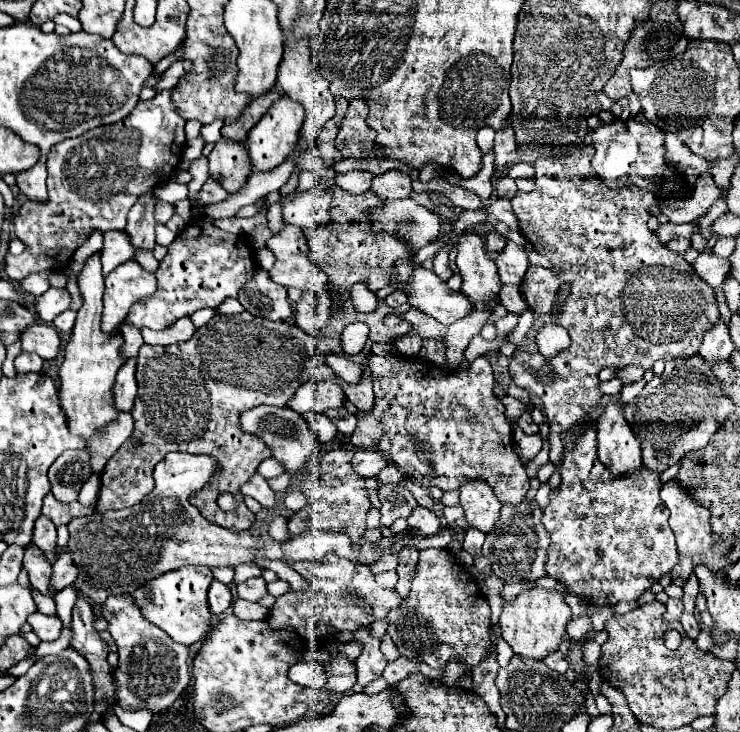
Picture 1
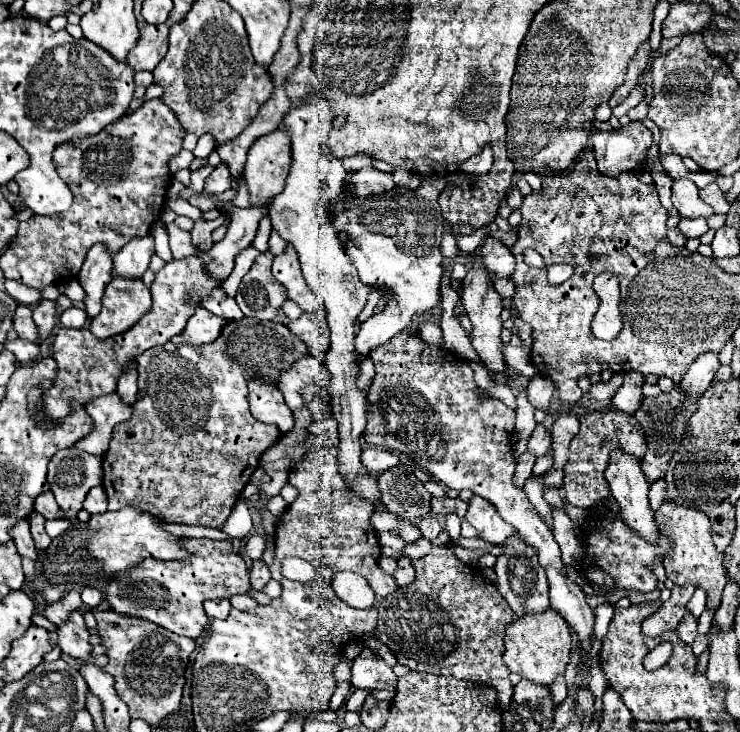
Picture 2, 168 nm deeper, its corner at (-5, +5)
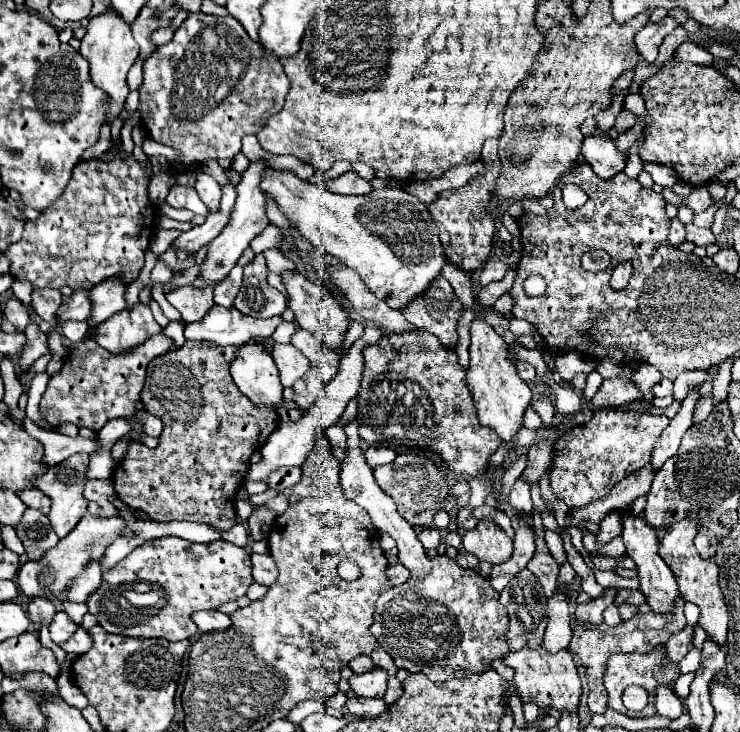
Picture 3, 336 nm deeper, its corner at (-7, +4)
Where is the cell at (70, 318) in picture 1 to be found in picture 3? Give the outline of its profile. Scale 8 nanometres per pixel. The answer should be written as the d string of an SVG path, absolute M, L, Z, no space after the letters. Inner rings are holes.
M66 322L62 326L62 334L70 342L80 342L80 340L88 338L88 324L86 322Z

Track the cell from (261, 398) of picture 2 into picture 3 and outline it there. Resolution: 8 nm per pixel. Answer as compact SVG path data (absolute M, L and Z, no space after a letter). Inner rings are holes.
M262 344L242 346L230 362L230 374L240 392L252 402L278 410L282 400L282 384L270 352L266 352Z

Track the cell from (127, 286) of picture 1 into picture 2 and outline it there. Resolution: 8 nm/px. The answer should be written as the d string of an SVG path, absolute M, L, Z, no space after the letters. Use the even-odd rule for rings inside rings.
M114 277L106 287L102 311L92 319L90 331L98 339L106 339L130 329L152 307L150 287L142 279Z

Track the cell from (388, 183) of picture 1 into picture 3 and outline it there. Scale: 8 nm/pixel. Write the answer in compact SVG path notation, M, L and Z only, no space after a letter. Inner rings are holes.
M344 172L342 176L328 180L326 188L334 194L352 194L352 196L362 196L372 190L372 184L364 178L360 178L356 172Z

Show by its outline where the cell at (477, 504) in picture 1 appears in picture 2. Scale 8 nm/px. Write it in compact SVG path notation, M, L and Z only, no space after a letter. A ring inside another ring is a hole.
M474 495L468 501L468 511L464 519L478 531L480 539L492 545L500 545L504 543L504 539L512 535L512 525L504 523L504 519L496 515L496 509L492 507L492 503L488 503L488 499L480 499L480 495Z

